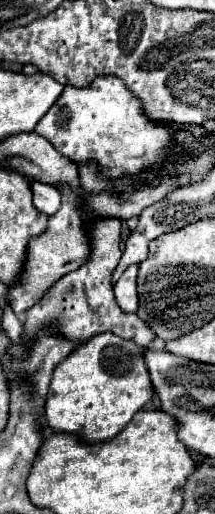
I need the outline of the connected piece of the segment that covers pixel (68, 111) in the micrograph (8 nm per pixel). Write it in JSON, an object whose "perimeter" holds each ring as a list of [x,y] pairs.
{"perimeter":[[[100,75],[86,87],[70,87],[70,83],[66,83],[60,99],[38,121],[34,133],[48,139],[58,153],[74,163],[94,159],[106,179],[136,175],[154,167],[170,149],[170,135],[164,125],[148,119],[142,113],[140,101],[130,95],[118,77],[110,75]]]}

